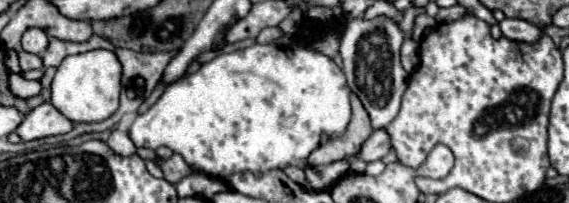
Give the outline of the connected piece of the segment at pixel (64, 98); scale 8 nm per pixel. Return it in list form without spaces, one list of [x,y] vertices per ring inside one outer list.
[[[98,49],[82,55],[66,57],[54,79],[52,79],[52,99],[50,103],[72,123],[98,123],[118,111],[120,97],[120,77],[122,65],[112,51]]]

